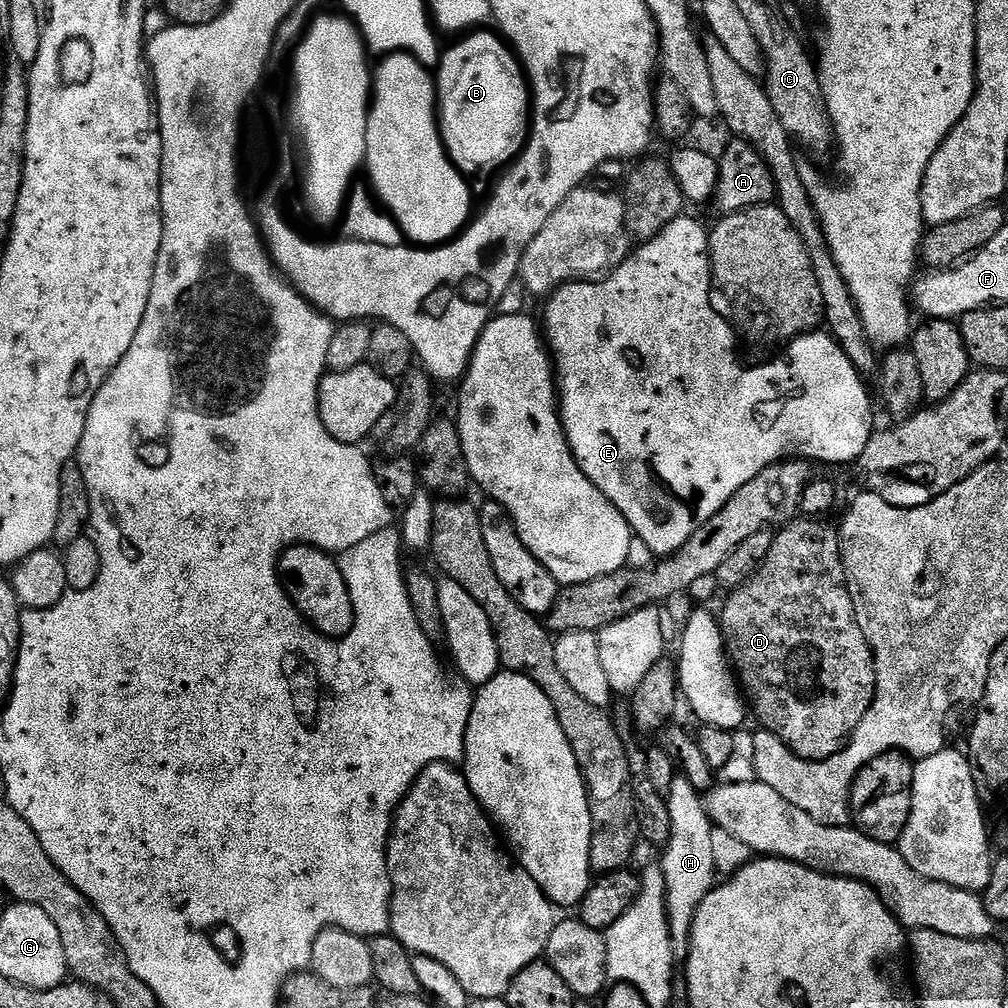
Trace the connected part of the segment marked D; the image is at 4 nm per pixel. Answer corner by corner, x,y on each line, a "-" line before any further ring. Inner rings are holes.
796,518
785,523
773,535
770,554
760,565
756,575
743,588
735,589
729,595
732,597
725,602
724,613
719,613
718,616
720,631
724,634
724,647
731,667
734,669
734,675
750,705
751,715
753,712
760,719
759,727
763,731
774,733
777,741
792,751
795,756
799,756
801,760
825,760
844,749
848,739
854,734
858,722
862,722
876,693
876,662
872,659
872,648
864,637
863,627
858,623
857,609
856,612
852,609
854,596
844,575
844,563
840,561
840,537
833,529
831,532
820,524
823,523
812,518

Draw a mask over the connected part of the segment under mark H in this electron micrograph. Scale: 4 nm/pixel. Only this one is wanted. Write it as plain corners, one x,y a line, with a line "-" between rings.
677,774
670,790
666,793
670,816
670,836
663,849
664,861
658,867
666,878
666,906
668,907
668,929
672,935
672,953
677,961
688,958
688,943
692,933
694,914
714,887
718,873
714,866
714,853
710,834
713,823
708,819
708,810
701,789

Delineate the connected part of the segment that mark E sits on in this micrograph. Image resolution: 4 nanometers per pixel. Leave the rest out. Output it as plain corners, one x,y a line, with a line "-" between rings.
681,214
678,218
674,218
674,222
670,222
661,230
652,240
645,240
639,245
640,248
624,257
619,264
615,265
599,282
573,282
571,284
562,284
551,296
547,297
544,308
544,324
542,320
542,328
546,333
546,344
550,349
551,355
554,357
554,368
558,373
558,403
560,406
560,421
564,424
564,433
568,436
568,445
572,447
574,458
578,462
578,466
582,470
582,474
586,474
586,478
590,478
590,482
594,482
594,486
598,486
598,490
602,490
602,494
606,494
606,498
611,504
620,511
626,518
626,522
634,533
635,539
646,542
646,546
650,546
650,550
660,558
667,558
676,552
685,542
691,538
702,525
710,518
714,518
714,514
718,514
718,510
722,510
722,506
726,506
726,502
730,502
730,498
734,498
734,494
738,494
738,490
742,490
742,486
746,486
746,482
750,482
750,478
754,478
758,474
762,474
762,470
766,470
772,464
781,463
785,458
799,458
809,462
817,462
821,460
824,464
848,464
859,461
862,450
866,450
866,442
872,437
874,425
872,425
872,400
868,397
868,392
864,389
865,377
850,362
850,358
846,358
846,354
842,350
842,346
838,346
838,342
832,339
827,331
817,330
815,332
807,332
805,336
799,336
787,345
785,356
780,356
777,360
772,360
769,364
760,364
757,368
743,368
740,360
736,357
736,344
738,345
738,337
733,332
732,327
717,314
712,305
712,268
708,265
708,234
709,229
703,228
696,220
691,220
688,214

